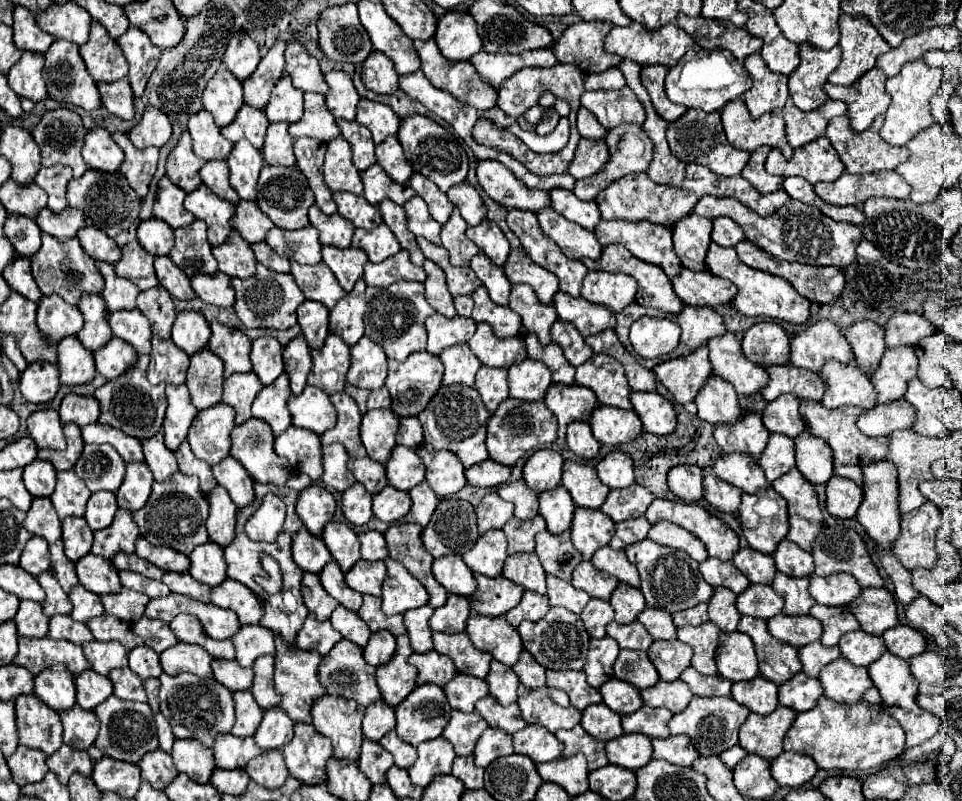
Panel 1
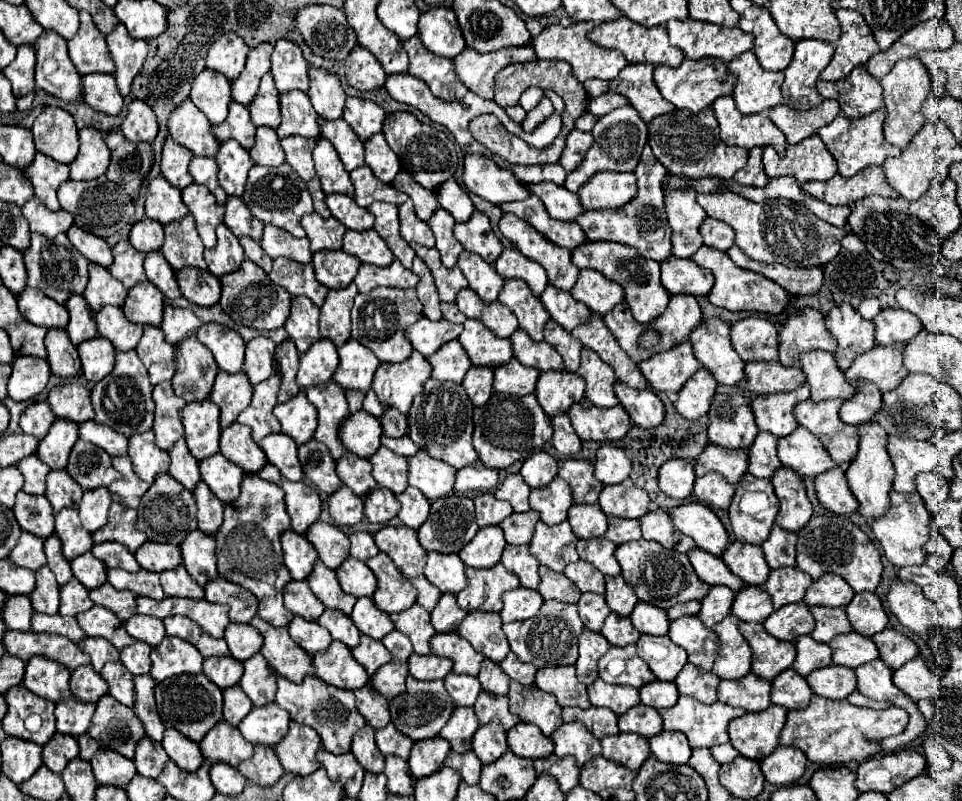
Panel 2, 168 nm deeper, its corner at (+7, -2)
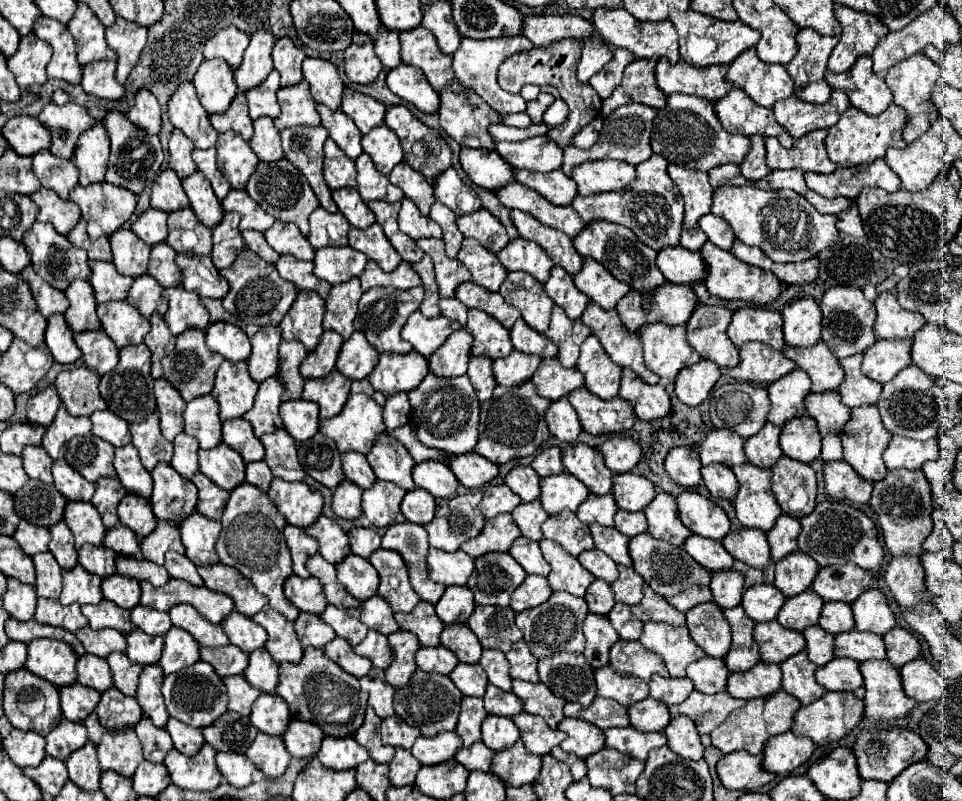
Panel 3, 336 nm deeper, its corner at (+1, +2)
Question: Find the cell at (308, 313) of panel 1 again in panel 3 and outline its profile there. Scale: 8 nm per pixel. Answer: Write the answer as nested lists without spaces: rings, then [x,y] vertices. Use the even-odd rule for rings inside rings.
[[[300,290],[290,312],[280,322],[284,340],[298,340],[306,346],[306,350],[314,350],[324,332],[324,300],[310,290]]]

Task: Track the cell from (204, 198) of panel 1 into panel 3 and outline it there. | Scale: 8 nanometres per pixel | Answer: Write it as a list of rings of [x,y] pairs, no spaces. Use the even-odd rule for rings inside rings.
[[[194,172],[194,176],[188,176],[186,180],[182,180],[182,186],[198,220],[206,228],[218,226],[224,218],[224,210],[222,210],[220,200],[212,192],[210,182],[202,176],[202,172]]]

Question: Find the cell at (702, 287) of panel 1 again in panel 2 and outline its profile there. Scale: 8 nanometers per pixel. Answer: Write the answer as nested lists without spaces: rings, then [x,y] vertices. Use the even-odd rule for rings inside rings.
[[[674,258],[662,262],[662,286],[670,294],[706,296],[714,284],[712,274],[704,272],[694,260]]]

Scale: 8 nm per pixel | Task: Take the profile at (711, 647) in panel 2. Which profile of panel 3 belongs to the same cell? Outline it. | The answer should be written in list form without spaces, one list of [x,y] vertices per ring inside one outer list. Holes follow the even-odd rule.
[[[712,602],[698,604],[686,612],[690,638],[712,658],[724,658],[730,650],[730,626],[724,612]]]

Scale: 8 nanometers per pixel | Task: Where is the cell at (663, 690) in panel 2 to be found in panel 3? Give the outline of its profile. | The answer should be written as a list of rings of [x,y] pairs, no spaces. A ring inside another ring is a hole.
[[[658,674],[652,676],[648,686],[650,686],[650,696],[658,702],[664,702],[666,706],[680,704],[694,690],[688,678],[662,678]]]

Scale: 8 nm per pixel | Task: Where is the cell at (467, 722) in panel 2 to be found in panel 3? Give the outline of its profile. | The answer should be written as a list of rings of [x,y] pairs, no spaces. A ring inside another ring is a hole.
[[[462,698],[462,710],[460,710],[460,720],[456,726],[456,734],[462,738],[464,748],[470,748],[474,742],[480,740],[480,724],[488,716],[484,710],[482,698]]]

